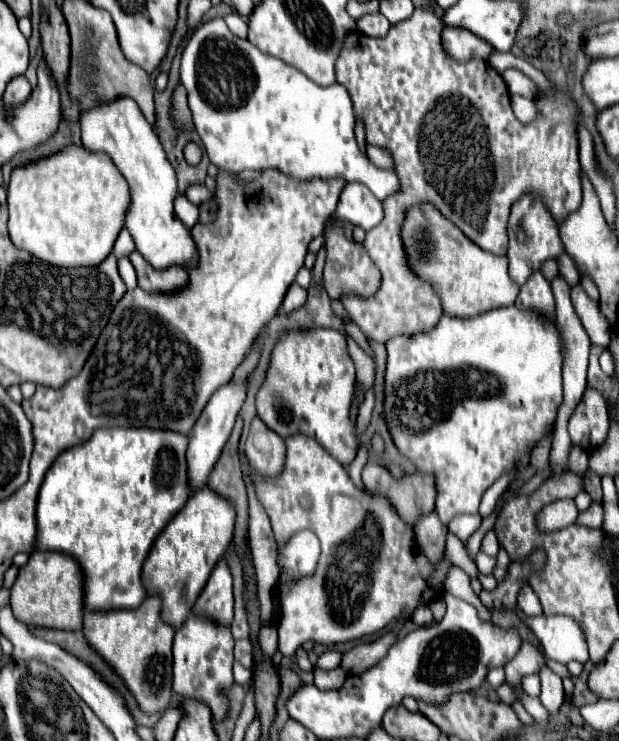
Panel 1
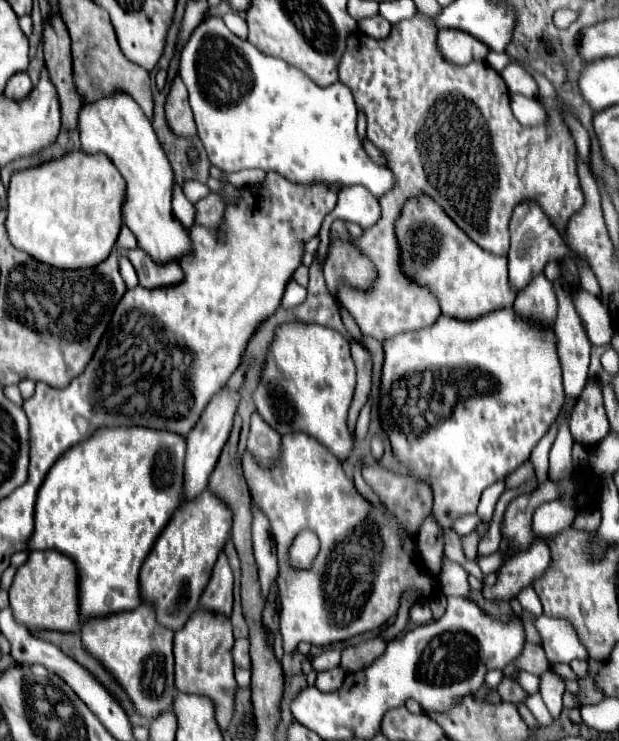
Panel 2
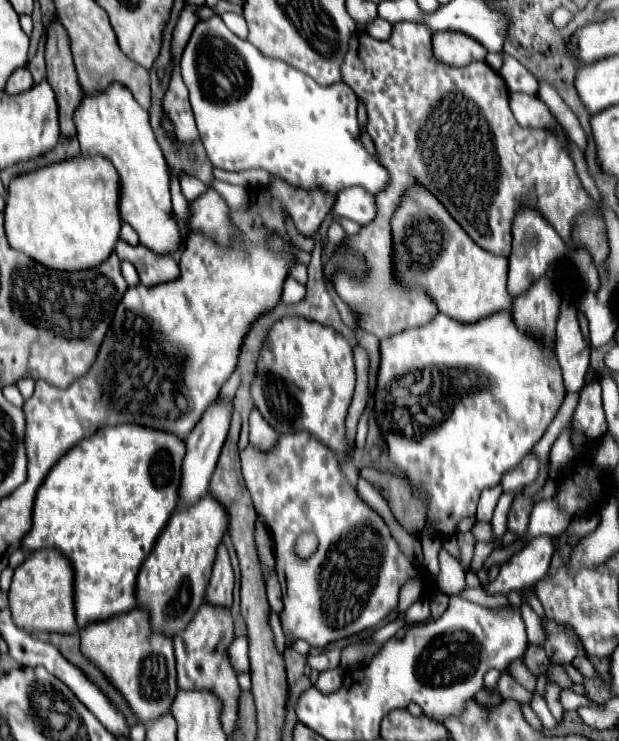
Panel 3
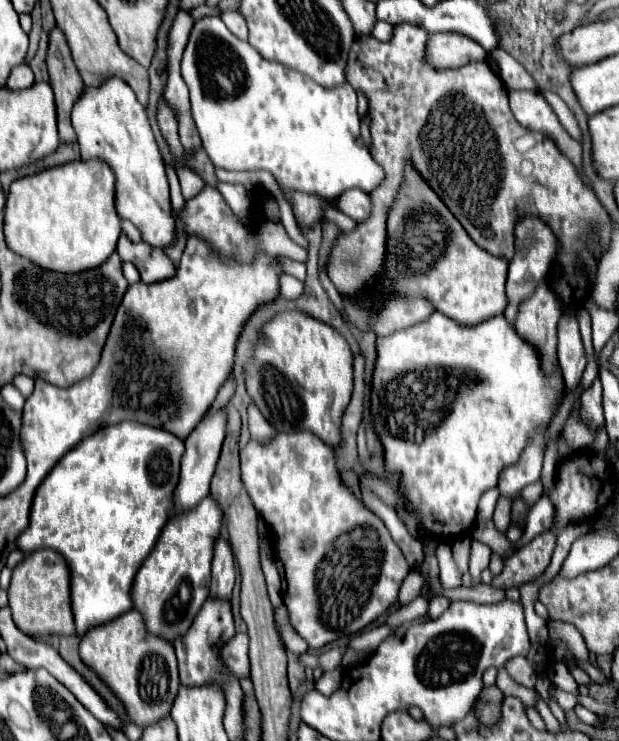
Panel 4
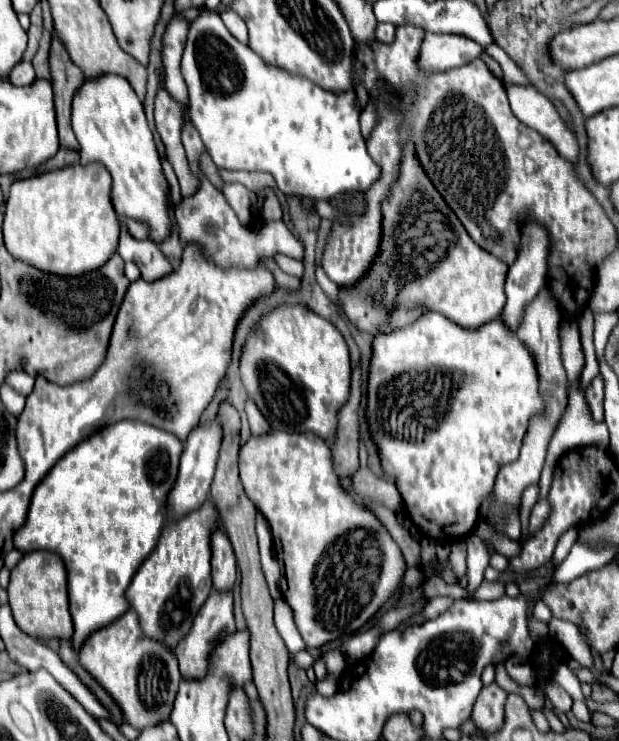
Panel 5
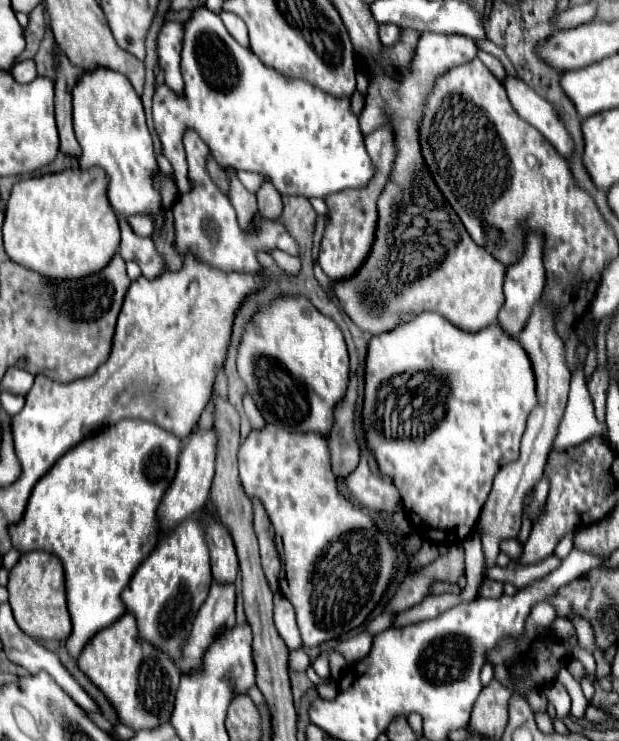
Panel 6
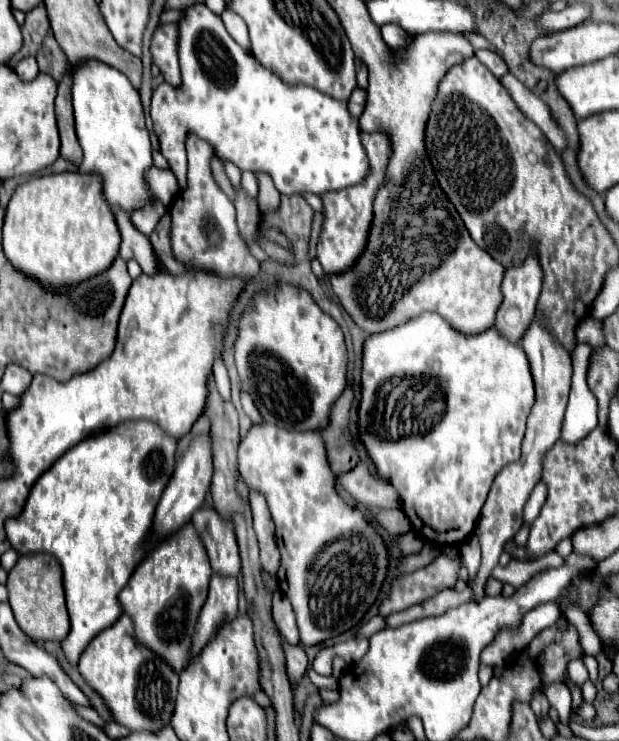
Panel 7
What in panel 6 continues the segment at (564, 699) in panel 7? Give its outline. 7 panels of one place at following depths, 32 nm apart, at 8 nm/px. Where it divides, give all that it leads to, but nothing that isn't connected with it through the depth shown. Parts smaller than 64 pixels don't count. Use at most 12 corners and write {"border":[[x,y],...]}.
{"border":[[558,681],[547,684],[544,694],[557,718],[570,715],[571,698]]}

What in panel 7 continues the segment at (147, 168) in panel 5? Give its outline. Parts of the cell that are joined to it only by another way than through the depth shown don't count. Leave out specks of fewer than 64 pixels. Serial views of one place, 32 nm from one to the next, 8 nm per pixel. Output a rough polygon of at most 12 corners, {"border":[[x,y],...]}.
{"border":[[98,60],[74,68],[78,170],[112,206],[156,196],[138,90]]}

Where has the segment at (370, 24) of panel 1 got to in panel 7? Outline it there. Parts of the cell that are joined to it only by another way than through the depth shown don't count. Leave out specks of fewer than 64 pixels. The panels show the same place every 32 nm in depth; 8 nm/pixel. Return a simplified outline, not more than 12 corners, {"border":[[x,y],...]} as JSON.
{"border":[[397,24],[380,28],[382,40],[390,48],[406,42],[406,32]]}

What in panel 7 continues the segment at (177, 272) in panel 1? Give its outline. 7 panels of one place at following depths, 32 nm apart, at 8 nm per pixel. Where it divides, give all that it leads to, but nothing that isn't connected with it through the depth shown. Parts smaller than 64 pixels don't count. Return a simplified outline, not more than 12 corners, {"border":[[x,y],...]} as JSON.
{"border":[[112,208],[120,234],[120,256],[136,260],[144,274],[160,272],[148,236],[130,222],[128,212]]}

